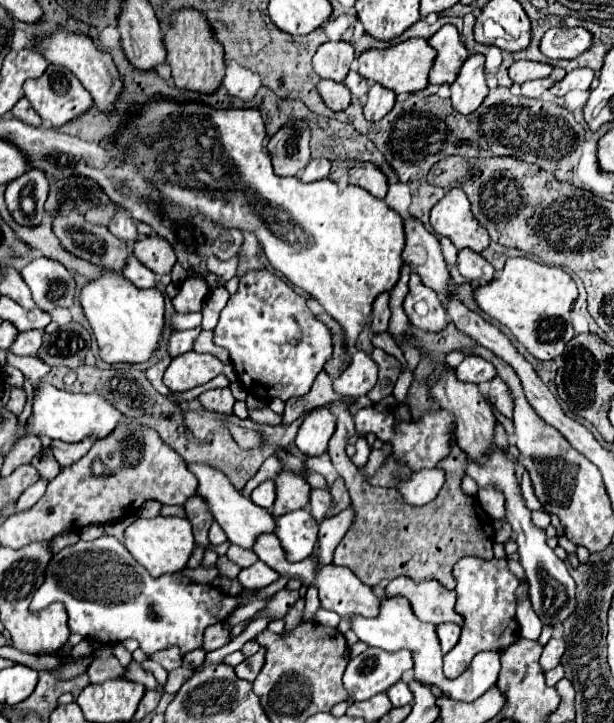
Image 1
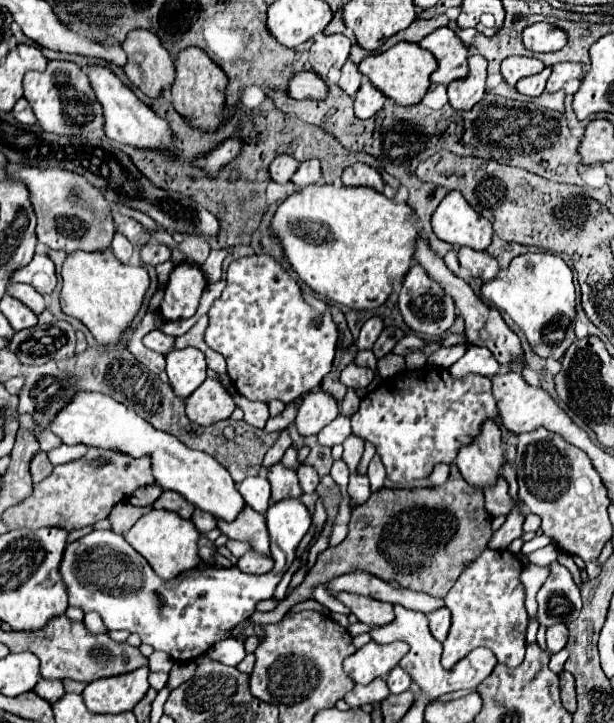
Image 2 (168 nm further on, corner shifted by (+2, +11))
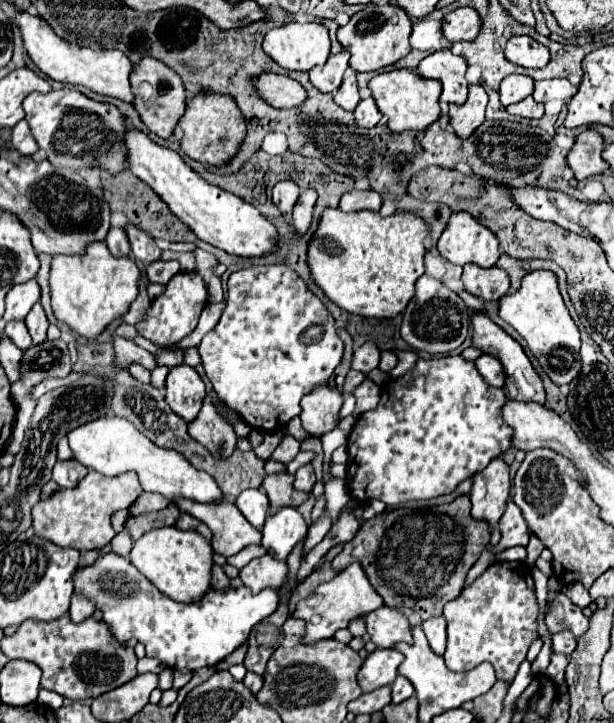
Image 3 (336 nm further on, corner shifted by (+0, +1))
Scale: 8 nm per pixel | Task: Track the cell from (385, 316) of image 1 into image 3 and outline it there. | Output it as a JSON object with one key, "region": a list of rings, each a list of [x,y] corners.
{"region":[[[366,341],[362,347],[358,347],[354,351],[354,359],[352,359],[352,369],[356,371],[364,371],[370,373],[372,369],[378,367],[380,361],[380,349],[376,347],[376,343]]]}

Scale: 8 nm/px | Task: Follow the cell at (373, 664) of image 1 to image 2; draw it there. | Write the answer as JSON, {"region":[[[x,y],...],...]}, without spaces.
{"region":[[[370,641],[344,661],[344,671],[354,679],[354,683],[368,685],[376,677],[388,675],[406,653],[408,653],[406,643],[398,641],[380,645],[376,641]]]}

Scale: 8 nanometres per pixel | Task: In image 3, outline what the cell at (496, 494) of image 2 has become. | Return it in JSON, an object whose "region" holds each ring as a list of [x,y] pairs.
{"region":[[[512,499],[508,501],[504,515],[500,517],[498,527],[502,531],[502,539],[494,547],[494,551],[504,551],[514,545],[528,545],[528,537],[530,537],[528,525],[526,525],[524,517],[520,515],[520,509],[516,507],[516,503],[512,503]]]}

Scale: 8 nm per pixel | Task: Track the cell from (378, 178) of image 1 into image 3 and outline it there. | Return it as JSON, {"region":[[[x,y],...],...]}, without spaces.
{"region":[[[346,191],[340,199],[340,209],[342,211],[360,211],[360,209],[372,209],[380,211],[382,207],[382,197],[378,191]]]}

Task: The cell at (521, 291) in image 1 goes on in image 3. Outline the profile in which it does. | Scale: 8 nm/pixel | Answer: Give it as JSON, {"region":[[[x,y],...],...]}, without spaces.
{"region":[[[532,271],[522,277],[522,285],[516,293],[504,295],[500,301],[500,317],[512,325],[538,359],[544,373],[556,383],[570,383],[580,371],[580,329],[572,321],[568,307],[558,289],[558,277],[552,271]]]}

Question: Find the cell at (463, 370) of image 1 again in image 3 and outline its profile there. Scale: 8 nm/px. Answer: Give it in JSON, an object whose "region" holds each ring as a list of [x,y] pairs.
{"region":[[[480,355],[474,363],[476,363],[478,373],[482,375],[482,379],[488,385],[492,385],[492,387],[504,387],[506,375],[504,375],[502,363],[496,357],[492,357],[492,355]]]}

